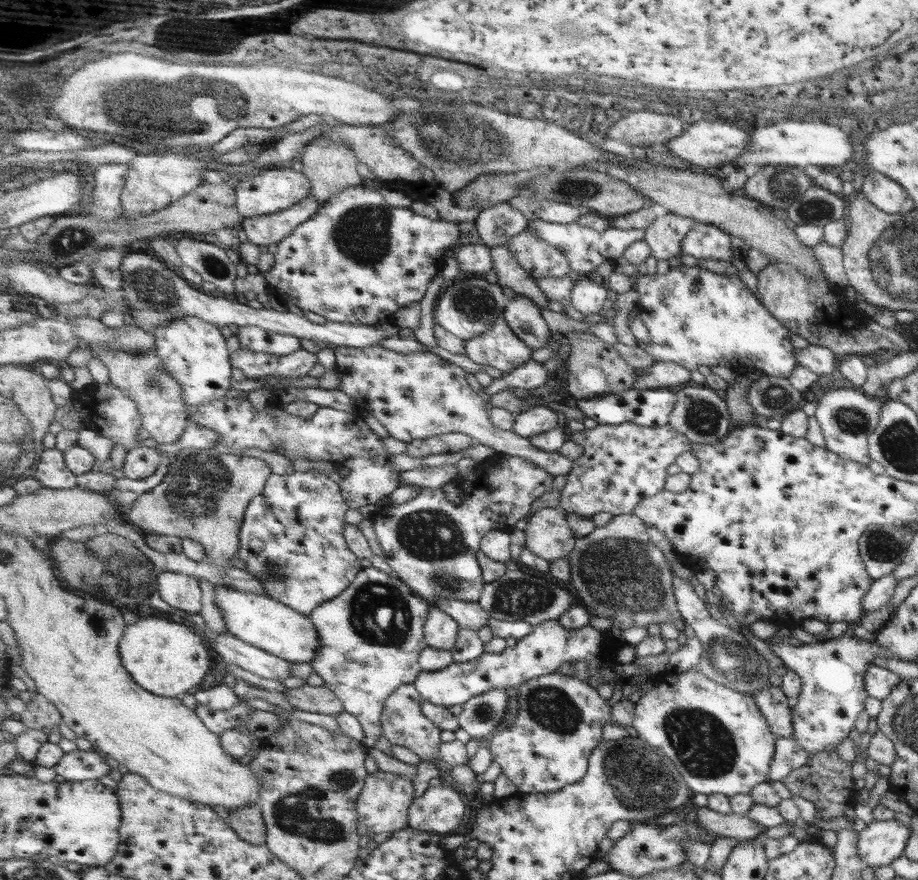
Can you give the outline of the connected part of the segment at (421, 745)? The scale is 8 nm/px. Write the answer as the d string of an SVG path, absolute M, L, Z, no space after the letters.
M416 683L402 685L387 700L383 728L384 735L392 742L392 745L404 746L412 750L412 752L420 756L423 762L433 762L441 757L443 730L424 715L423 705L425 701Z

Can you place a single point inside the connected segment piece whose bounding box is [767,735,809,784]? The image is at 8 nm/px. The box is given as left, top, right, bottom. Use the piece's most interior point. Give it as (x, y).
(788, 756)

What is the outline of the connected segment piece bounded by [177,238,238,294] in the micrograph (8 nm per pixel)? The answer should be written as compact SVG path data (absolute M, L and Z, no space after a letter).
M184 238L178 242L177 252L185 266L200 272L206 281L214 283L224 294L236 292L237 264L224 246Z

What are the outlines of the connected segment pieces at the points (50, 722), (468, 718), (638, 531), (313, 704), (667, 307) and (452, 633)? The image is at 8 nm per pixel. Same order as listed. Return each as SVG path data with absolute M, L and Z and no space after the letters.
M40 692L28 703L27 711L21 717L31 729L58 729L63 721L62 712Z
M490 690L472 697L463 706L463 713L459 716L461 728L479 742L490 740L504 722L508 706L510 696L506 690Z
M635 513L624 514L614 516L607 525L598 527L584 538L579 538L577 547L569 558L573 572L571 586L580 598L580 604L589 608L593 616L607 617L615 623L616 627L627 629L668 622L684 631L688 624L676 598L674 571L668 563L666 554L652 542L648 527L649 524Z
M325 685L288 688L283 693L288 702L301 711L319 712L337 718L346 712L340 697Z
M686 266L673 268L667 274L643 274L637 288L643 295L641 301L641 317L651 333L651 343L640 342L639 346L655 359L655 363L676 362L690 371L704 365L717 365L729 368L738 376L746 376L752 372L788 379L797 363L794 358L794 346L790 342L789 330L784 328L768 310L758 302L735 274L715 274L704 268Z
M432 606L426 624L426 640L429 646L442 650L454 650L459 642L460 623L445 610Z

